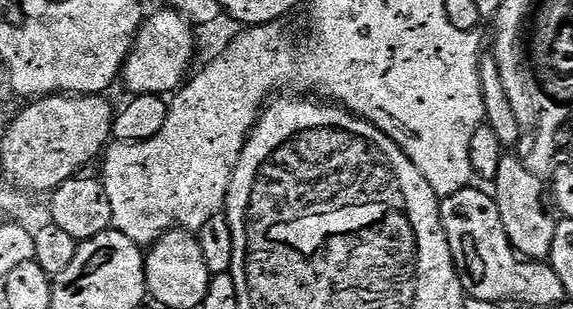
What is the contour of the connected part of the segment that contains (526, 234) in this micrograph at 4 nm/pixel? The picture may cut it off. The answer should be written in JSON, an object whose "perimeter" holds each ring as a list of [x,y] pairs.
{"perimeter":[[[509,154],[502,155],[499,162],[499,174],[491,182],[491,192],[499,206],[499,214],[503,222],[503,230],[507,230],[507,238],[513,251],[529,262],[548,261],[551,254],[551,242],[555,242],[555,226],[557,220],[549,217],[545,209],[547,200],[546,185],[531,170],[527,170],[524,159],[517,160]]]}

